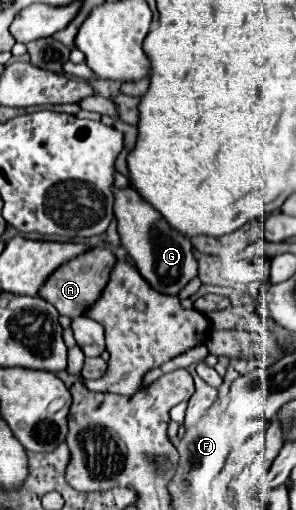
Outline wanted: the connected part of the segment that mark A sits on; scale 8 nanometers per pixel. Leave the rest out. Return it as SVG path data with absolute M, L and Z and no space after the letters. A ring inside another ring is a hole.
M92 248L82 256L76 256L74 260L68 260L66 264L62 264L62 268L58 268L58 272L52 272L46 280L46 284L42 284L38 296L42 296L44 300L48 300L50 304L54 304L54 308L68 318L76 318L82 316L90 304L94 304L100 296L100 292L104 290L104 284L108 280L110 274L110 266L116 262L114 254L106 248Z

